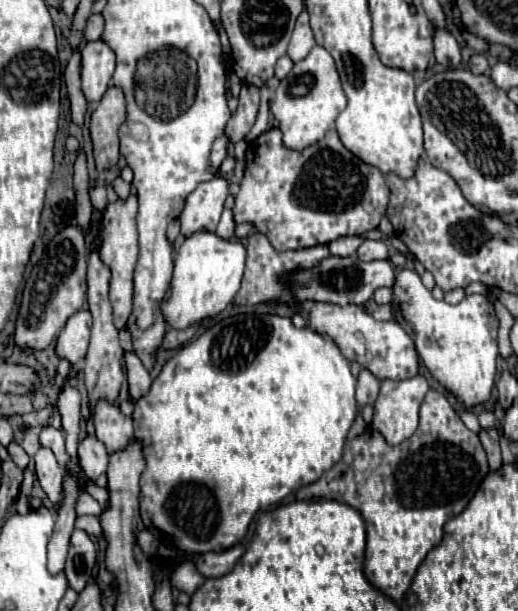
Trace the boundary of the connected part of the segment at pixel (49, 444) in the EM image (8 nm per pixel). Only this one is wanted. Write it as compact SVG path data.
M46 426L46 428L42 430L42 434L40 434L40 444L46 446L46 448L50 448L50 450L54 452L54 456L56 456L60 468L62 468L66 474L70 474L68 464L72 462L72 456L66 452L64 432L60 432L60 430L52 428L52 426Z

